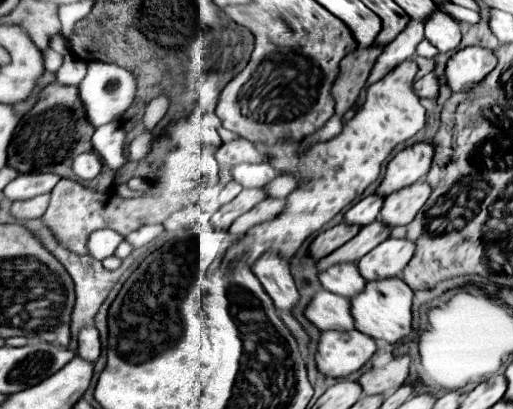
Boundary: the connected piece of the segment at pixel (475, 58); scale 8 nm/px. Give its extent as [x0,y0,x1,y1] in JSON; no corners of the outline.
[446,46,496,92]

